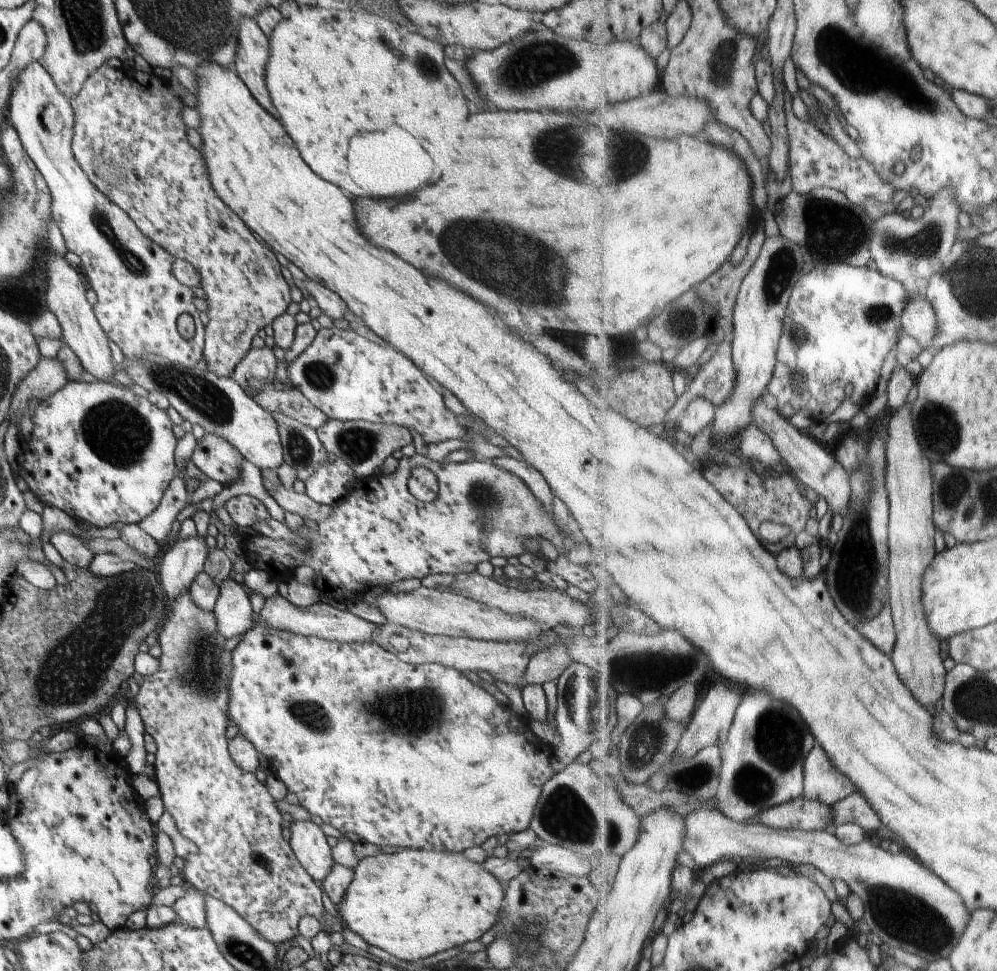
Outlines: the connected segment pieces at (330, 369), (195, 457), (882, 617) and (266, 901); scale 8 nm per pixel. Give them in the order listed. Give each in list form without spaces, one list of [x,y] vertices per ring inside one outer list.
[[[352,329],[316,330],[310,347],[290,362],[287,369],[293,386],[328,419],[363,419],[370,424],[397,425],[408,431],[416,430],[428,445],[449,438],[462,439],[468,430],[446,408],[440,391],[404,354],[390,345],[358,336]]]
[[[206,433],[202,440],[197,442],[190,458],[206,479],[230,486],[241,478],[244,462],[242,454],[228,440],[216,434]]]
[[[890,603],[877,618],[864,622],[860,630],[888,655],[892,654],[898,646],[899,632]]]
[[[189,590],[182,594],[177,600],[170,602],[170,614],[168,620],[160,632],[158,638],[159,645],[162,648],[162,657],[159,660],[159,670],[148,677],[143,677],[140,684],[140,692],[136,696],[137,710],[143,721],[145,733],[150,734],[157,745],[156,761],[154,763],[156,776],[155,781],[160,787],[160,797],[163,799],[165,810],[174,817],[178,832],[189,841],[192,841],[198,847],[198,854],[188,854],[184,858],[183,872],[181,876],[187,885],[196,888],[198,891],[224,902],[230,906],[245,922],[248,922],[256,931],[259,931],[270,942],[290,941],[299,934],[299,923],[303,917],[312,915],[317,920],[322,920],[325,908],[322,903],[322,886],[316,883],[300,865],[292,851],[289,841],[282,836],[282,814],[277,808],[274,798],[267,790],[267,786],[260,783],[254,773],[248,773],[241,770],[229,756],[229,742],[225,736],[227,728],[231,721],[227,716],[227,707],[229,695],[227,685],[231,680],[231,652],[224,650],[227,639],[224,639],[216,627],[213,612],[205,612],[198,609],[189,596]]]

